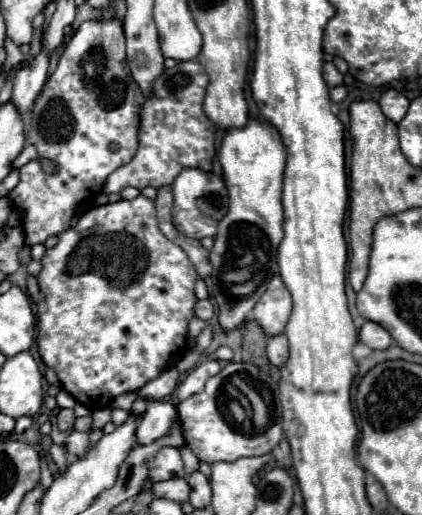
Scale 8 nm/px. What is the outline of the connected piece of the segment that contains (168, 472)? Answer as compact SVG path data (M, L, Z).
M172 446L160 448L154 460L150 462L148 480L162 482L162 480L172 480L172 478L182 478L182 476L184 476L184 464L180 458L180 450Z

